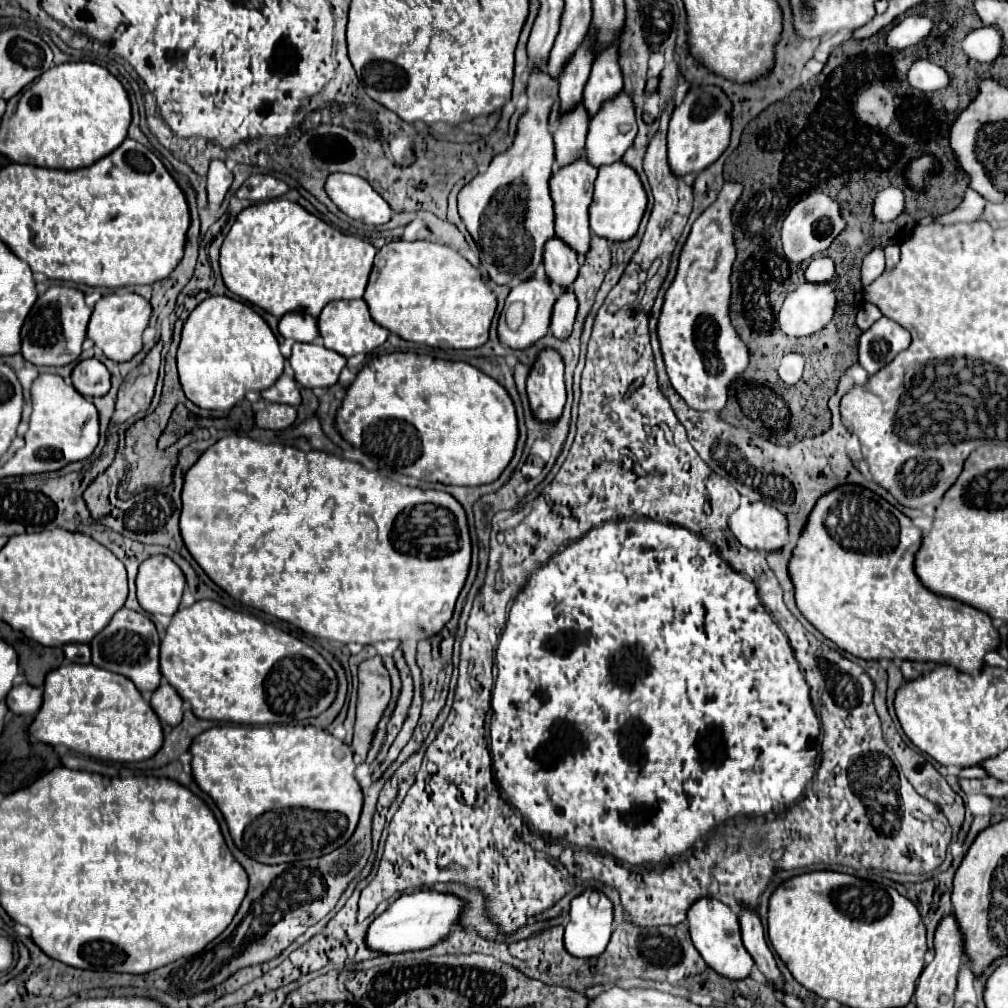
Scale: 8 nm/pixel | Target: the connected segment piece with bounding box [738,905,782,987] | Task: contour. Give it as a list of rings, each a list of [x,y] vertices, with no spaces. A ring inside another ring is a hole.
[[[740,905],[738,921],[740,921],[740,931],[742,931],[744,947],[752,955],[752,959],[758,965],[758,969],[762,971],[762,975],[766,977],[766,981],[770,985],[774,983],[774,987],[782,987],[780,971],[776,967],[776,961],[774,961],[772,951],[766,945],[764,929],[762,929],[762,923],[760,923],[758,913],[754,909],[746,907],[746,905]]]

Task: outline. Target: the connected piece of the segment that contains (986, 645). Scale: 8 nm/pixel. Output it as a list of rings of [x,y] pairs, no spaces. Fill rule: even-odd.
[[[844,483],[818,499],[792,551],[788,571],[794,583],[796,607],[824,637],[854,657],[936,661],[976,673],[984,665],[984,655],[998,647],[998,631],[986,613],[956,599],[936,595],[920,583],[914,571],[914,557],[920,545],[922,529],[918,529],[910,517],[870,489]]]

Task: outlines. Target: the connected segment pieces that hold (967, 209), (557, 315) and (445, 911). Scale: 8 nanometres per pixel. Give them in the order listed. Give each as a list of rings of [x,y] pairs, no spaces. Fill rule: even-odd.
[[[968,187],[962,205],[938,217],[936,223],[948,225],[957,222],[972,222],[974,219],[980,219],[982,209],[984,209],[984,203],[986,203],[986,201],[978,195],[978,191],[974,191],[974,189]]]
[[[562,291],[558,295],[556,305],[554,305],[552,325],[550,325],[550,331],[556,339],[568,339],[570,337],[574,317],[576,317],[576,309],[578,309],[578,301],[576,301],[574,293],[572,291]]]
[[[422,889],[400,895],[384,913],[380,913],[370,923],[364,943],[366,947],[370,947],[370,951],[376,951],[380,955],[430,949],[442,939],[446,939],[446,935],[450,935],[450,931],[454,931],[460,925],[460,915],[464,907],[466,901],[454,893],[438,893],[432,889]]]

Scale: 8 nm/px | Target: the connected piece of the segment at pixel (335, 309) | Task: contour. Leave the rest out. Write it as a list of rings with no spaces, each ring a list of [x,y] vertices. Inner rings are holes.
[[[356,299],[356,301],[332,301],[328,303],[322,313],[318,315],[318,329],[320,329],[320,337],[322,337],[322,343],[344,355],[344,357],[350,357],[350,355],[358,355],[358,353],[370,353],[372,349],[380,347],[386,337],[388,337],[388,331],[384,327],[380,327],[368,313],[368,305],[364,303],[364,299]]]

